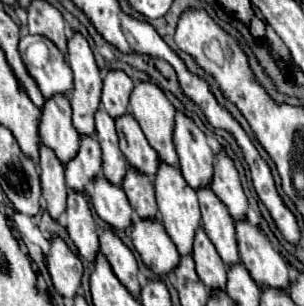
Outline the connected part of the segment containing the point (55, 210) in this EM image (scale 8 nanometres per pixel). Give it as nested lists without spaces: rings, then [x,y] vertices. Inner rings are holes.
[[[40,143],[40,183],[42,183],[42,195],[46,199],[48,213],[58,219],[62,211],[66,209],[66,195],[68,187],[64,181],[64,165],[58,163],[58,157],[50,147],[42,147]]]

